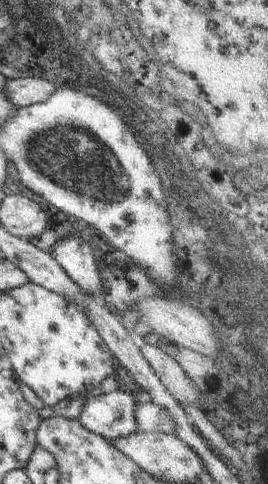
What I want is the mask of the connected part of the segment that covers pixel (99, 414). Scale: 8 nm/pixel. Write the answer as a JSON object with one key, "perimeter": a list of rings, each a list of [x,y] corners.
{"perimeter":[[[122,388],[87,398],[78,417],[81,425],[106,440],[127,437],[139,432],[134,394]]]}

